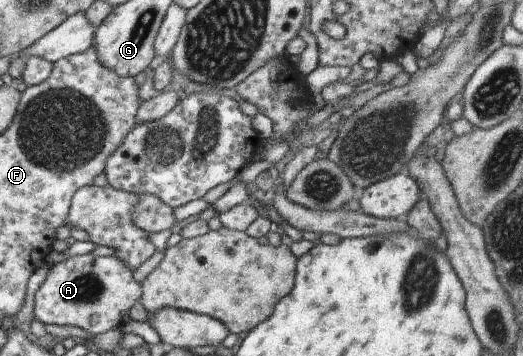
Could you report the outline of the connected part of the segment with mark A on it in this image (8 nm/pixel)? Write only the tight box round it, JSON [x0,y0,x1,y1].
[33,253,141,335]

